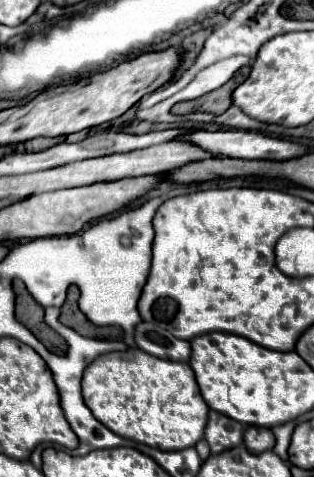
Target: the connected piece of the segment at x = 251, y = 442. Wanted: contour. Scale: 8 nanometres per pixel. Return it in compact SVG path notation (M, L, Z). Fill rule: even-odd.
M246 426L244 430L244 444L252 454L260 454L274 448L274 434L268 428Z

